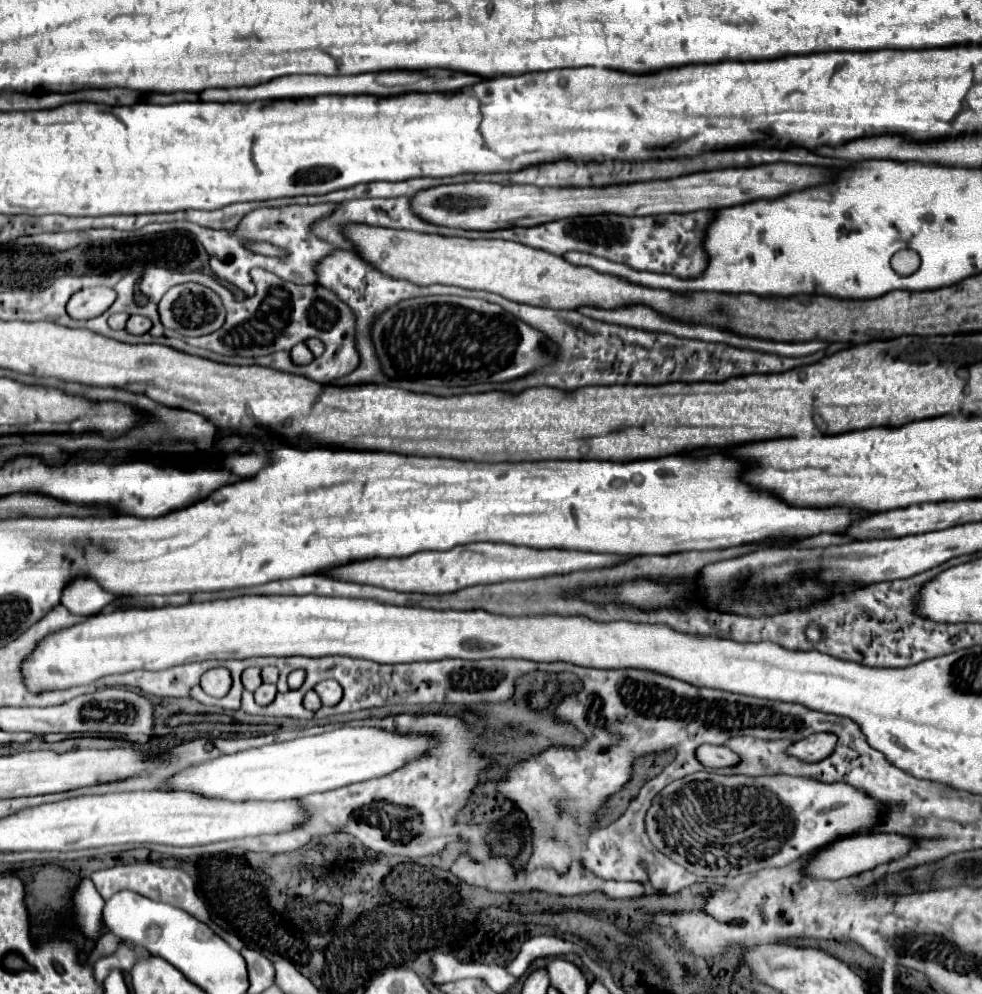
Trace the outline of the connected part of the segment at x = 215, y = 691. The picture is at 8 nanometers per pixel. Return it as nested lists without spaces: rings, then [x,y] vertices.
[[[213,668],[201,676],[201,688],[213,698],[223,698],[231,690],[231,674],[227,668]]]

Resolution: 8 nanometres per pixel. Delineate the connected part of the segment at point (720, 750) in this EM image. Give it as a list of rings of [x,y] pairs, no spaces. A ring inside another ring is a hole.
[[[711,744],[699,746],[695,756],[707,768],[725,768],[725,766],[733,766],[733,764],[739,762],[737,754],[731,752],[729,748],[725,748],[725,746],[711,746]]]

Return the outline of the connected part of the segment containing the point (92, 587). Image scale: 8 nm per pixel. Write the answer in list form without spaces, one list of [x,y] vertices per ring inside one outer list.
[[[75,580],[73,584],[69,584],[69,590],[63,590],[61,604],[71,614],[91,616],[91,614],[99,614],[113,600],[115,596],[103,592],[99,584],[93,584],[93,580]]]

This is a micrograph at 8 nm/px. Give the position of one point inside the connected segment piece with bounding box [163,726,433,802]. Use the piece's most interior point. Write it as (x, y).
(289, 771)

